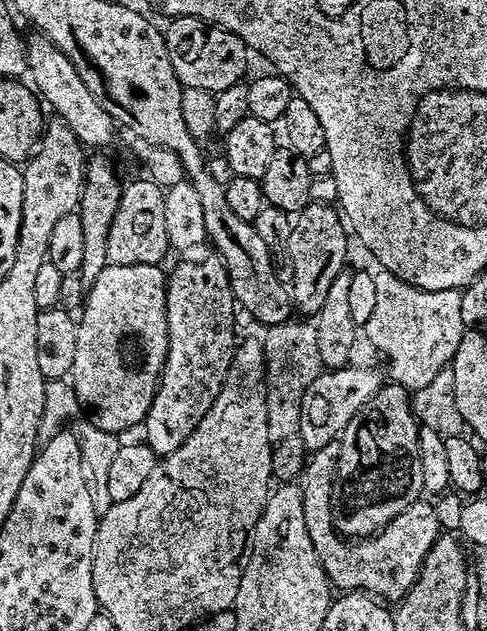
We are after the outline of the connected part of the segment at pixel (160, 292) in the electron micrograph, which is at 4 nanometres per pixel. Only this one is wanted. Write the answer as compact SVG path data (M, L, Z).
M108 264L93 288L87 291L87 300L83 303L83 315L77 319L77 356L73 356L73 368L69 378L73 383L73 394L79 397L81 405L87 409L86 417L91 425L98 430L104 430L116 436L122 435L122 430L131 430L134 426L142 427L147 421L147 414L155 400L155 393L159 389L159 379L163 376L167 349L169 348L169 332L167 331L167 279L168 275L163 274L162 265L143 264L141 266L113 266Z

